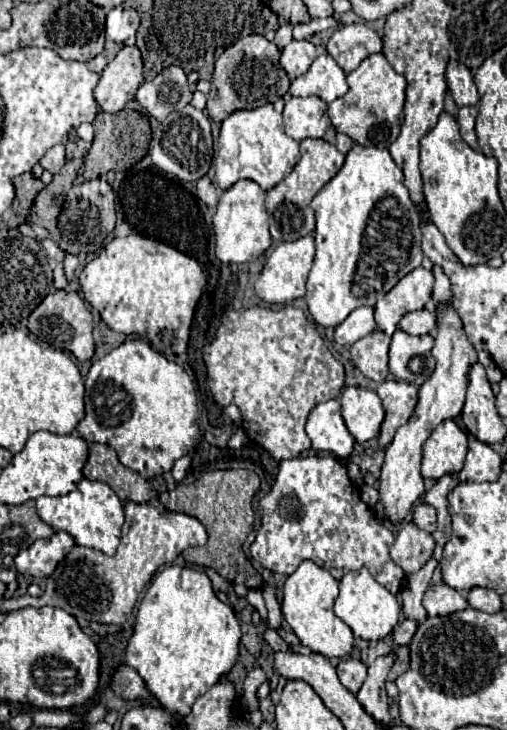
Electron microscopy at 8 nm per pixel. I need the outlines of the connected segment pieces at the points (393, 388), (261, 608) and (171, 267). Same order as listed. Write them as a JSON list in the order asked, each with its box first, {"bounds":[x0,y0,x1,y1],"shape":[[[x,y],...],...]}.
[{"bounds":[376,379,418,449],"shape":[[[386,379],[378,385],[376,393],[382,399],[382,405],[386,411],[386,417],[380,427],[380,435],[378,435],[378,447],[386,449],[390,445],[396,429],[410,419],[416,403],[418,403],[418,387],[412,383],[406,383],[406,381]]]},{"bounds":[246,589,267,623],"shape":[[[251,589],[246,596],[250,605],[259,612],[261,620],[267,623],[267,608],[261,590]]]},{"bounds":[80,233,206,359],"shape":[[[134,233],[124,239],[114,237],[102,249],[102,253],[96,259],[92,259],[80,273],[80,287],[84,299],[94,309],[98,309],[102,321],[110,329],[126,335],[146,337],[152,343],[152,347],[164,353],[168,359],[174,359],[176,355],[186,351],[194,307],[202,295],[204,285],[206,285],[206,275],[194,257],[188,257],[166,243],[158,243],[154,239],[146,239]]]}]

